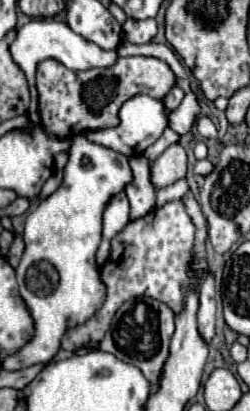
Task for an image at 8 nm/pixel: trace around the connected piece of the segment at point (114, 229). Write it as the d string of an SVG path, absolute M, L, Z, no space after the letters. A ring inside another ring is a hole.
M125 191L117 193L103 215L103 241L99 245L97 251L97 265L103 265L109 257L109 249L111 249L111 239L129 223L129 201L125 197Z

